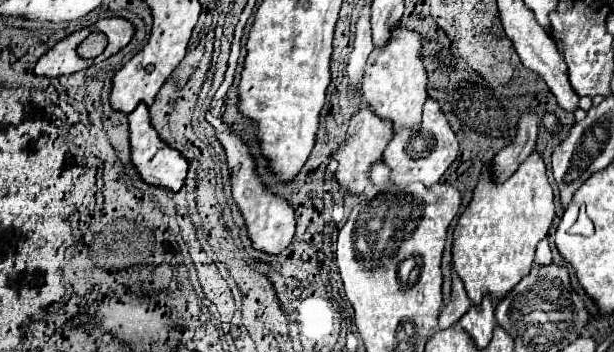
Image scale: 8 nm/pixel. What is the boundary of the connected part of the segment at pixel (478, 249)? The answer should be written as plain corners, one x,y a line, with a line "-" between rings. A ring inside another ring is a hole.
533,152
503,184
491,180
489,166
483,168
473,202
461,214
453,240
455,272
463,280
471,304
479,306
485,294
503,300
531,272
535,246
547,236
553,218
553,190
539,154

